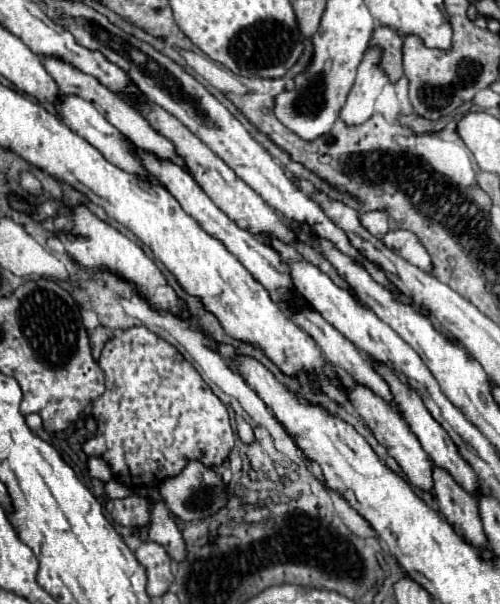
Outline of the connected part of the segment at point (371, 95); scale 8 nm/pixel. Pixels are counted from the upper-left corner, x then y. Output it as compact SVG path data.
M369 45L359 65L353 89L349 91L347 103L339 113L339 117L347 125L365 123L373 115L375 99L389 81L387 73L381 67L381 59L383 59L383 49L379 45Z

